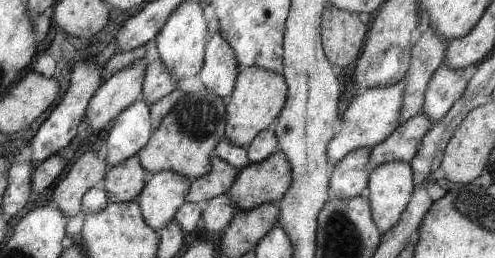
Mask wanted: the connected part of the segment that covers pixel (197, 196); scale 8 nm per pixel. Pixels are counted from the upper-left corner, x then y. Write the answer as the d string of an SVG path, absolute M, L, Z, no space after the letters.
M212 158L212 169L205 176L196 178L187 194L190 202L205 204L220 194L228 194L239 170L231 163Z

